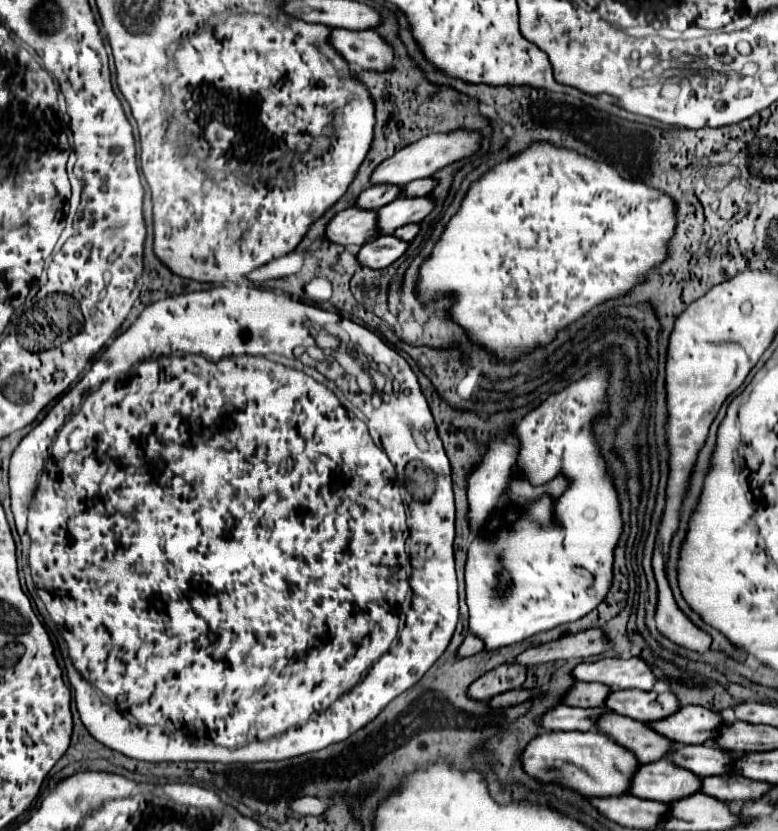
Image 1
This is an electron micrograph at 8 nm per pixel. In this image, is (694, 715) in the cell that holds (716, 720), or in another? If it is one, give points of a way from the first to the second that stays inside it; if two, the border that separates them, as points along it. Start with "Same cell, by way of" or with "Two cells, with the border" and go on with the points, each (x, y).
Same cell, by way of (704, 722)

